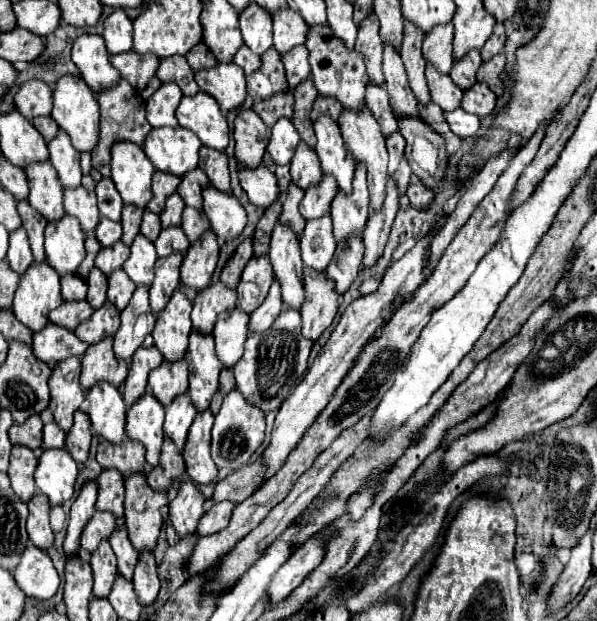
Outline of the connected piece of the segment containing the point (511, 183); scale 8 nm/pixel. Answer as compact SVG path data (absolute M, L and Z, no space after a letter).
M540 123L536 133L532 135L532 139L528 139L528 143L520 149L520 155L516 155L516 159L512 161L512 167L508 167L508 171L504 171L504 175L500 175L500 179L496 181L496 187L484 197L484 201L476 207L476 211L472 213L468 223L458 231L454 241L448 245L448 249L444 251L434 273L426 279L424 287L420 287L416 291L416 295L412 295L408 301L404 301L400 305L400 309L396 309L396 313L390 317L390 321L382 327L380 335L376 335L374 339L370 339L364 345L356 363L352 365L348 375L342 379L340 387L334 391L330 403L316 417L316 421L306 429L306 433L302 435L298 445L286 457L280 471L276 471L276 475L272 475L264 483L264 487L260 487L254 495L250 495L248 499L244 499L242 503L236 505L226 529L212 533L212 535L206 535L196 543L192 559L188 559L188 573L190 575L198 575L198 573L210 569L218 557L226 555L244 535L248 535L254 527L258 527L260 521L290 493L290 489L294 487L298 477L312 467L312 463L320 455L320 451L324 451L344 429L356 425L366 413L372 411L372 407L376 407L376 403L380 403L380 395L384 395L384 391L388 391L388 387L392 387L392 379L394 379L396 371L404 365L408 349L418 339L420 331L424 329L424 323L428 323L428 319L432 317L432 311L436 311L436 307L442 307L448 299L452 299L452 295L456 295L456 291L460 291L466 285L466 281L474 273L480 259L486 253L490 253L494 249L494 245L500 241L502 231L506 227L506 221L514 213L512 195L516 191L518 177L522 175L522 171L528 167L528 163L532 163L534 155L538 153L540 143L546 135L546 127L548 127L546 123Z

